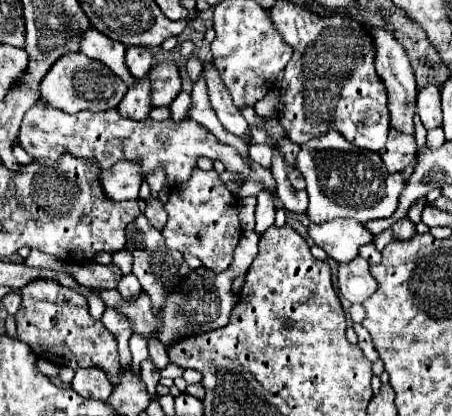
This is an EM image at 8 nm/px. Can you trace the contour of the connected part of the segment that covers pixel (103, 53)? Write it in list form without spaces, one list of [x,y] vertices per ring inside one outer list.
[[[88,28],[86,32],[80,34],[80,52],[86,54],[88,58],[104,62],[128,86],[132,86],[136,82],[136,78],[132,78],[130,72],[126,70],[126,62],[124,62],[126,46],[124,44],[112,42],[108,36],[96,32],[94,28]]]

